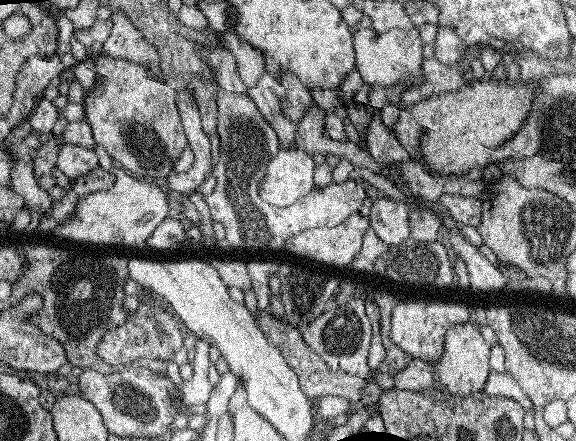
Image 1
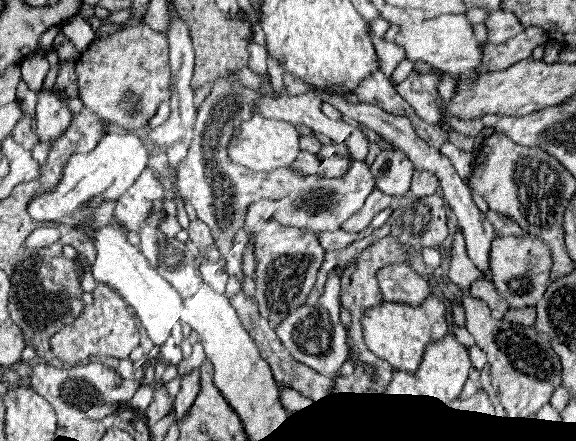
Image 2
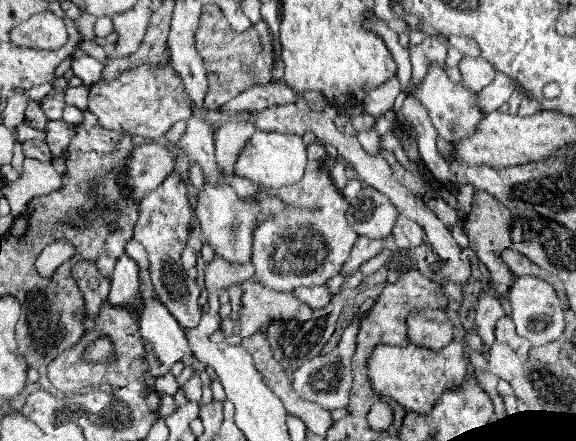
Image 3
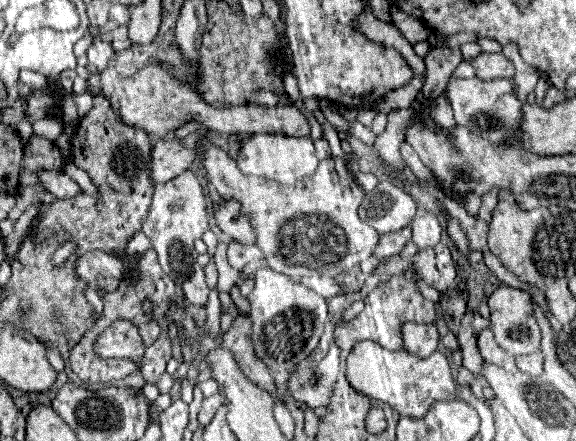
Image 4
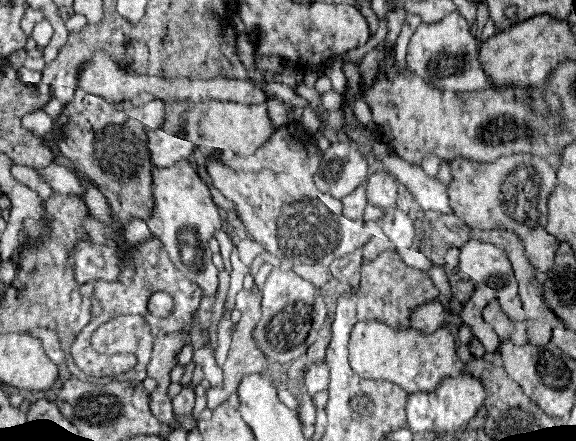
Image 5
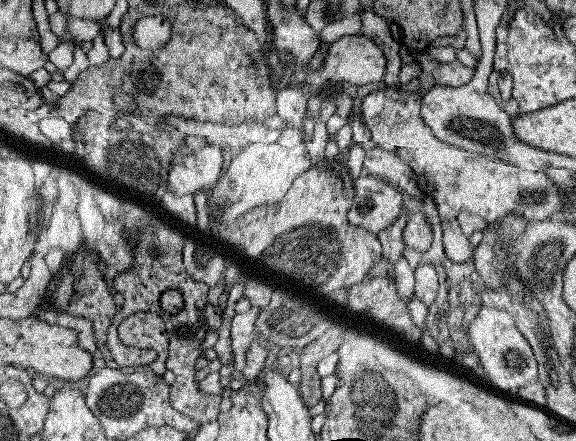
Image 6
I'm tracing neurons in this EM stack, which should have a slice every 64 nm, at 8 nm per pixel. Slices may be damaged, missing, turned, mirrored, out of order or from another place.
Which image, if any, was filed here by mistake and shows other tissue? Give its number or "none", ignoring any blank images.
none

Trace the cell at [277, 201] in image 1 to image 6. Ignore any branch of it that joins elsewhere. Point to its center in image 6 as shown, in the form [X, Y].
[254, 176]

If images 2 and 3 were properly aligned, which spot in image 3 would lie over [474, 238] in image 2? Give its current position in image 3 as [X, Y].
[499, 278]

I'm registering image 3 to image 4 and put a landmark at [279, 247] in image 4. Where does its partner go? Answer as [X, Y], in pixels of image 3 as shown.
[266, 257]

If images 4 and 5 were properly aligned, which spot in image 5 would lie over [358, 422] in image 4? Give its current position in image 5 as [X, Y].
[369, 403]

